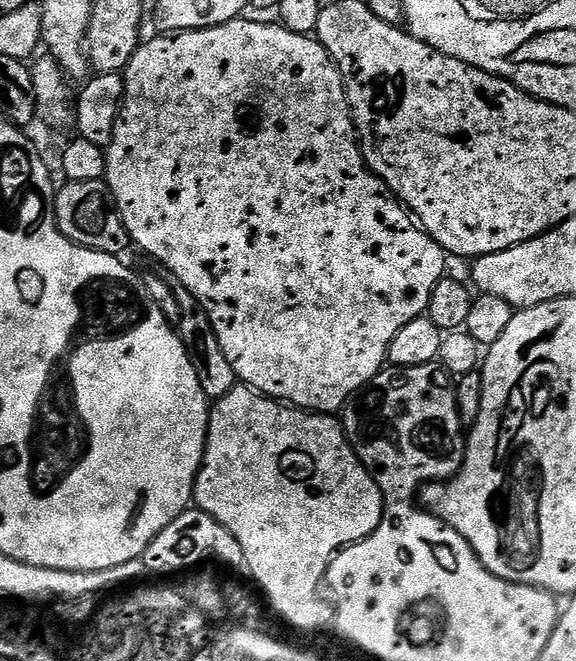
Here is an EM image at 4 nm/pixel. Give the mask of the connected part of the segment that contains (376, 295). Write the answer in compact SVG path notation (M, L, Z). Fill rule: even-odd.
M239 18L239 19L234 19L234 20L232 20L232 21L228 21L228 22L226 22L226 23L225 23L225 24L224 24L224 25L216 25L216 26L214 26L214 27L213 27L213 28L206 28L206 29L198 29L198 30L196 30L196 31L190 31L190 32L177 32L177 33L175 33L175 34L160 34L160 35L158 35L158 36L157 36L157 37L156 37L156 39L155 39L155 40L152 40L152 41L146 41L146 42L143 42L143 43L141 43L141 45L140 45L140 47L139 47L139 48L137 48L137 50L136 50L136 52L135 52L135 54L133 54L133 56L132 56L132 57L131 57L131 58L130 58L130 62L129 62L129 63L128 63L128 67L127 67L127 68L125 68L125 69L124 69L124 71L123 71L123 73L122 73L122 75L123 75L123 77L124 77L124 103L123 103L123 104L121 104L121 105L120 105L120 117L119 117L119 118L118 118L118 119L117 119L117 120L116 120L116 125L115 125L115 126L114 126L114 134L113 134L113 135L112 135L112 140L111 140L111 141L110 141L110 143L108 143L108 147L107 147L107 149L106 149L106 155L107 155L107 175L106 175L106 183L107 183L107 186L108 186L108 189L110 189L110 190L111 190L111 192L112 192L112 193L113 193L113 194L114 194L114 202L115 202L115 203L116 203L116 208L117 208L117 210L119 210L119 211L120 211L120 217L121 217L121 218L122 218L122 222L123 222L123 223L124 223L124 225L125 225L125 226L126 226L126 230L127 230L127 231L128 231L128 238L129 238L129 241L131 241L131 243L132 243L132 244L133 244L133 245L135 245L135 247L136 247L136 244L137 244L137 246L138 246L138 247L140 247L140 248L141 248L141 250L142 250L142 251L144 251L144 252L145 252L145 254L146 254L146 255L148 255L148 256L153 256L153 258L154 258L154 259L156 259L156 260L157 260L157 262L158 262L158 263L160 263L160 264L161 264L161 266L162 266L162 267L164 267L164 268L169 268L169 270L170 270L170 271L172 271L172 276L173 276L173 277L172 277L172 276L171 276L171 279L172 279L172 280L173 280L173 281L175 281L175 283L178 283L178 284L181 284L181 285L182 285L182 286L186 286L186 290L190 290L190 294L194 294L194 298L198 298L198 302L199 302L199 303L200 303L200 305L201 305L201 306L202 306L202 310L203 310L203 311L204 311L204 313L206 313L206 314L207 314L207 315L208 315L208 321L210 321L210 322L211 322L211 324L212 324L212 325L213 325L213 326L214 326L214 334L215 334L215 335L216 335L216 337L217 337L217 338L218 338L218 346L222 346L222 354L226 354L226 358L227 358L227 360L228 360L228 361L229 361L229 362L230 362L230 366L234 366L234 374L235 374L235 375L236 375L236 378L237 378L237 381L239 381L239 383L240 383L240 384L241 384L241 385L244 385L244 386L247 386L247 387L249 387L249 388L254 388L254 389L256 389L256 391L257 391L257 392L262 392L262 393L264 393L264 395L265 395L265 396L270 396L270 397L272 397L272 399L273 399L273 400L278 400L278 401L281 401L281 402L283 402L283 403L285 403L285 404L287 404L287 405L289 405L289 406L295 406L295 407L298 407L298 408L302 408L302 409L305 409L305 410L307 410L307 411L309 411L309 412L319 412L319 413L321 413L321 414L336 414L336 413L339 413L339 412L340 412L340 411L341 411L341 409L343 409L343 408L344 408L344 407L345 407L345 405L347 405L347 404L348 404L348 403L349 403L349 401L351 401L351 400L352 400L352 399L353 399L353 397L355 397L355 396L356 396L356 395L357 395L357 393L359 393L359 392L360 392L360 391L361 391L361 389L363 389L363 387L364 387L364 385L365 385L365 384L369 384L369 383L370 383L370 382L371 382L371 381L372 381L372 379L374 379L374 377L376 377L376 375L377 375L377 374L378 374L378 373L380 373L380 371L381 371L381 370L382 370L382 369L383 369L383 368L384 368L384 367L385 367L385 364L386 364L386 361L387 361L387 358L388 358L388 347L389 347L389 346L390 346L390 342L394 342L394 334L398 334L398 330L402 330L402 326L406 326L406 322L414 322L414 318L418 318L418 317L419 317L419 316L423 316L423 315L425 315L425 313L427 313L427 310L428 310L428 303L429 303L429 302L430 302L430 294L431 294L431 293L432 293L432 291L433 291L433 290L434 290L434 286L438 286L438 282L439 282L439 281L440 281L440 280L442 280L442 279L445 279L445 276L446 276L446 272L444 272L444 259L446 259L446 253L445 253L445 250L444 250L444 248L443 248L443 247L442 247L442 246L438 246L438 242L434 242L434 238L430 238L430 237L429 237L429 236L428 236L428 233L427 233L427 232L425 232L425 231L424 231L424 229L423 229L423 228L421 228L421 227L420 227L420 225L419 225L419 223L417 223L417 221L416 221L416 220L415 220L415 219L413 219L413 217L412 217L412 216L411 216L411 215L410 215L410 213L409 213L409 211L408 211L408 209L407 209L407 208L405 208L405 207L404 207L404 205L403 205L403 204L401 204L401 203L400 203L400 201L399 201L399 200L397 200L397 198L396 198L396 195L395 195L395 194L393 194L393 192L391 192L391 191L390 191L390 189L388 189L388 187L386 187L386 185L385 185L385 184L384 184L384 182L383 182L383 181L382 181L382 180L379 180L379 178L377 178L377 177L376 177L376 176L375 176L375 174L373 174L373 173L372 173L372 169L371 169L371 168L369 168L369 167L368 167L368 165L367 165L367 164L365 164L365 163L364 163L364 153L363 153L363 152L361 152L361 150L360 150L360 141L359 141L359 139L358 139L358 137L357 137L357 135L356 135L356 125L355 125L355 124L353 124L353 122L352 122L352 109L351 109L351 108L349 108L349 107L348 107L348 93L347 93L347 91L346 91L346 89L345 89L345 86L344 86L344 77L343 77L343 76L341 76L341 75L340 75L340 70L339 70L339 68L337 68L337 67L336 67L336 62L335 62L335 60L333 60L333 58L332 58L332 55L330 55L330 54L329 54L329 52L327 52L327 50L325 50L325 49L324 49L324 47L322 47L322 46L321 46L321 45L320 45L320 41L319 41L319 40L317 40L317 39L315 39L315 38L313 38L313 37L312 37L312 36L311 36L311 35L308 35L308 34L305 34L305 33L303 33L303 32L291 32L291 31L290 31L290 30L289 30L289 28L286 28L286 27L284 27L284 25L283 25L283 24L281 24L281 23L279 23L279 22L273 22L273 24L263 24L263 22L262 22L262 21L260 21L260 20L246 20L246 19L247 19L247 18Z

